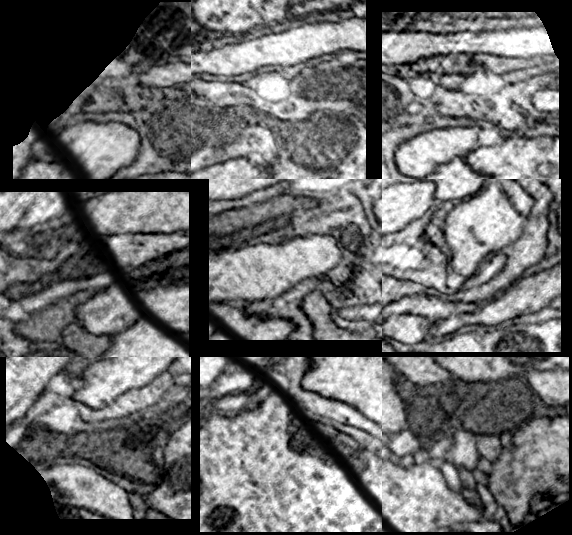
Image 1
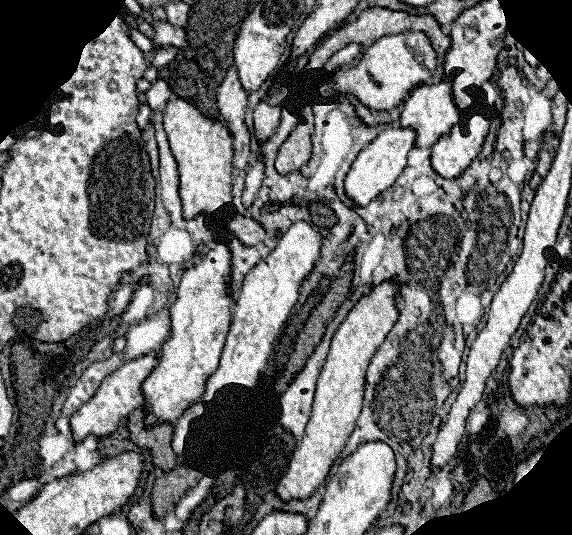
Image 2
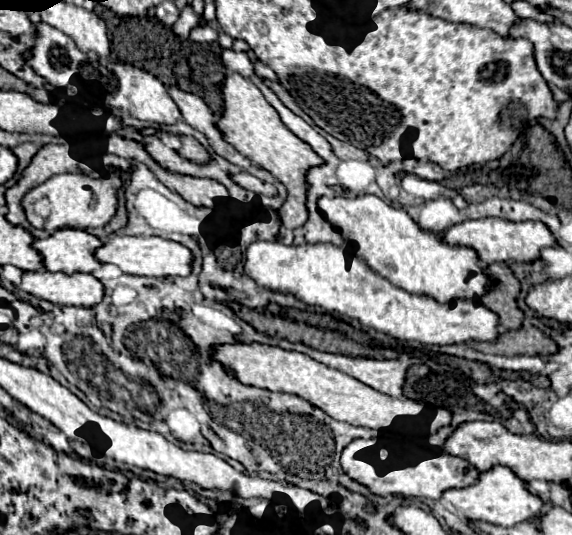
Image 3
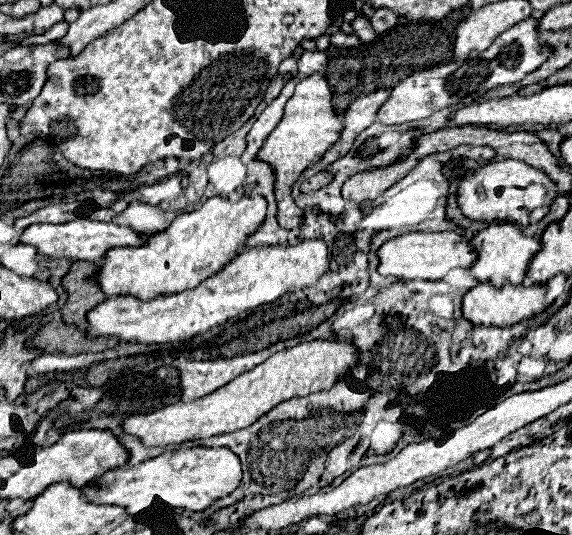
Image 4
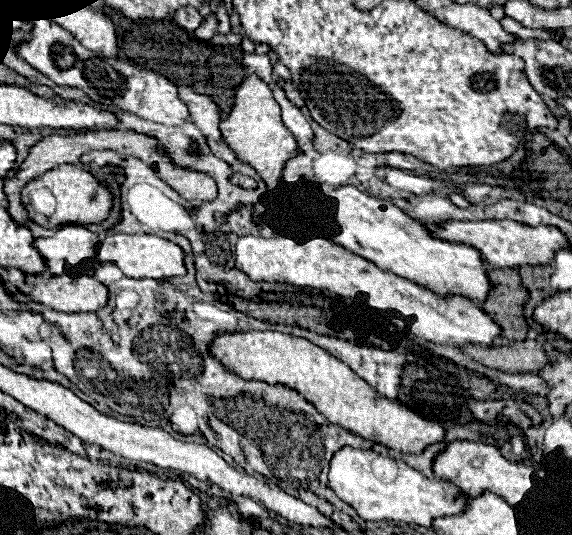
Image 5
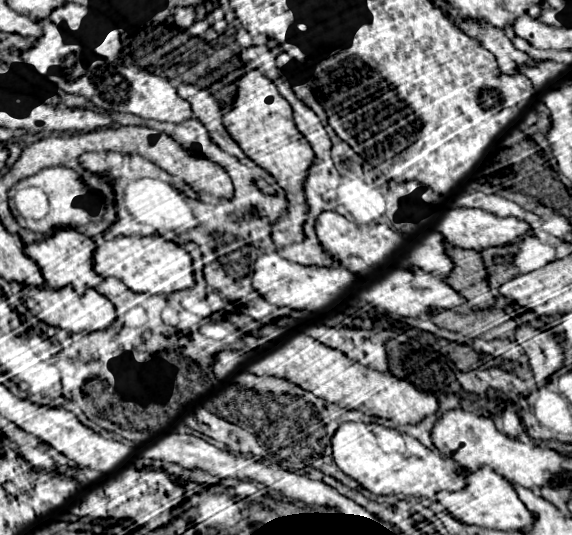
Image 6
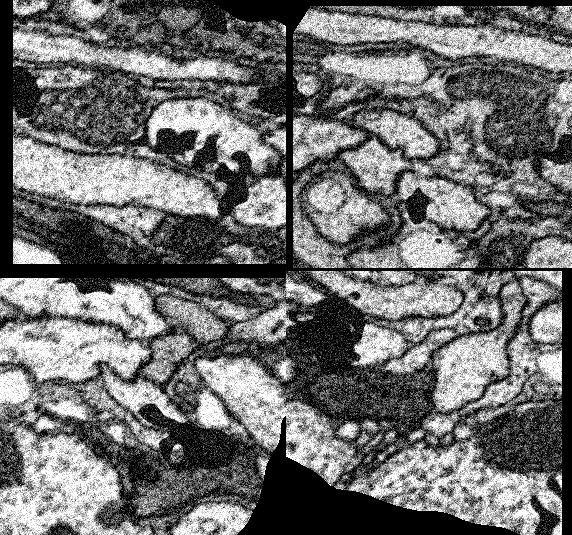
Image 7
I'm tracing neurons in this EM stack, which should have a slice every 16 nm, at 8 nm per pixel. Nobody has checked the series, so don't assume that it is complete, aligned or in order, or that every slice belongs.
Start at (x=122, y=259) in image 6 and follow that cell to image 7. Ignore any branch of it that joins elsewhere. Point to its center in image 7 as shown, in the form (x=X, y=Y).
(x=444, y=201)

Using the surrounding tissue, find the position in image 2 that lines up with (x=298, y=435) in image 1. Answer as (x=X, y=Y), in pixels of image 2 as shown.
(x=107, y=227)

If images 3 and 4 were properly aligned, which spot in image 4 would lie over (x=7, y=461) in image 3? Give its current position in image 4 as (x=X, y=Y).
(x=554, y=463)

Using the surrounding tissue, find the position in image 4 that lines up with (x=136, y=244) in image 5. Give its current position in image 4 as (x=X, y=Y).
(x=431, y=243)

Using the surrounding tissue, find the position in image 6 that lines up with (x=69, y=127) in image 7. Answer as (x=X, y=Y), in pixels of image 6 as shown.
(x=264, y=398)

